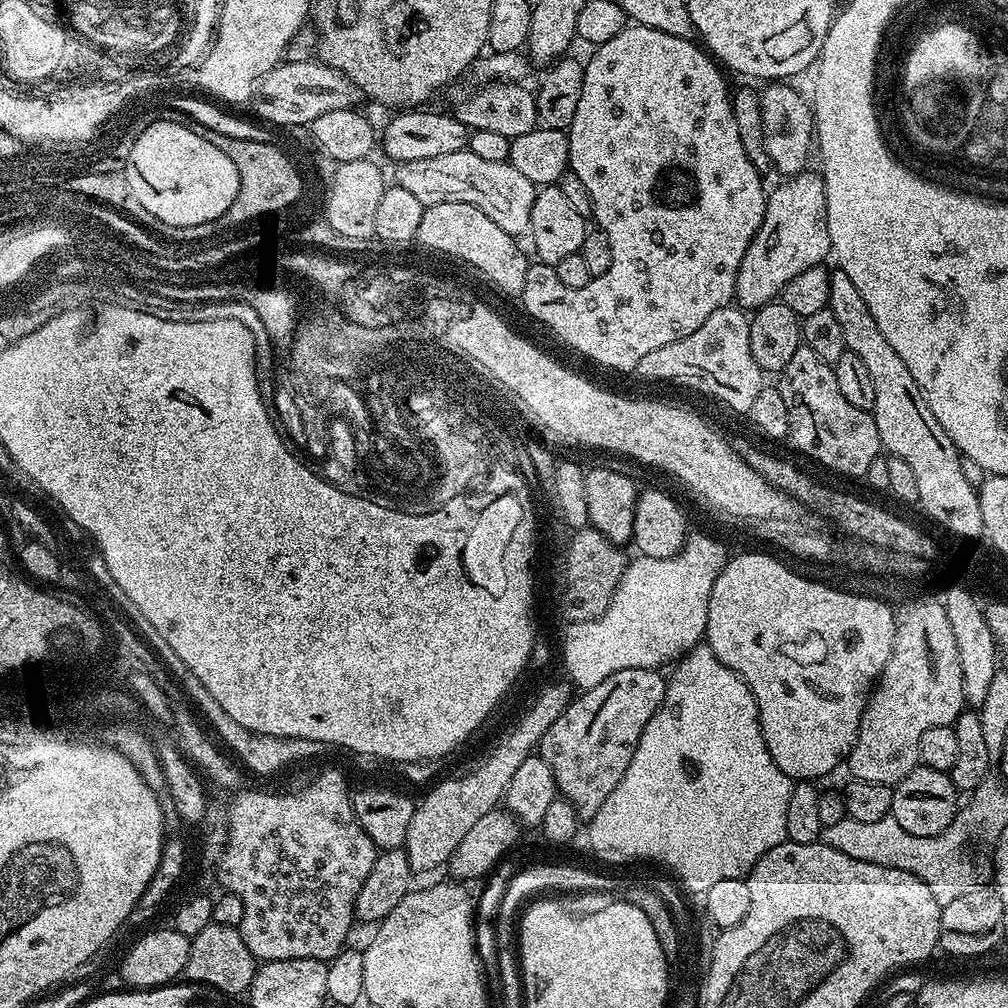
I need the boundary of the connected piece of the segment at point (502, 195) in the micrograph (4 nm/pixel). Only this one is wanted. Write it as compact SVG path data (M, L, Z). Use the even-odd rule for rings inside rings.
M467 150L447 155L439 155L434 158L421 158L418 161L406 161L401 163L396 169L395 183L402 186L409 194L414 194L418 202L425 206L430 204L441 204L442 202L462 202L482 210L490 222L498 222L506 234L517 238L523 237L528 232L528 223L530 222L530 210L534 206L534 198L538 191L537 185L530 182L530 178L525 178L514 170L514 166L507 162L489 162L483 158L478 158L478 154Z

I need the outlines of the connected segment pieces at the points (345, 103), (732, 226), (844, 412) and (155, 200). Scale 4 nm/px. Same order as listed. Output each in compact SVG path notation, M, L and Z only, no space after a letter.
M318 60L298 63L285 61L272 68L260 80L254 105L257 114L272 124L305 127L327 111L357 107L361 98L361 90L354 86L352 80Z
M633 23L625 26L618 34L614 34L614 38L610 38L610 42L599 45L593 52L596 53L584 64L582 98L578 98L578 110L574 110L572 123L566 129L570 146L568 166L570 171L578 174L578 178L582 178L582 183L590 194L595 227L610 238L610 270L606 270L606 274L601 276L593 276L590 283L582 286L582 290L570 290L570 286L562 286L562 282L558 282L558 274L553 265L529 263L526 282L521 290L521 305L533 321L536 319L538 323L545 324L562 343L569 344L586 359L593 360L604 368L613 368L616 372L632 374L635 373L638 362L642 362L642 358L650 354L650 350L670 346L670 342L694 334L694 330L698 330L698 326L702 326L702 322L706 322L706 318L710 318L714 310L722 310L733 303L738 268L742 258L746 258L746 250L758 226L762 226L766 187L760 181L763 180L762 173L756 169L754 162L750 162L742 146L742 138L738 138L738 122L734 122L730 87L724 81L725 73L721 65L699 43L651 29L648 25Z
M802 346L794 350L794 358L786 362L778 380L782 402L786 402L786 410L790 414L793 446L832 472L841 472L844 476L866 475L876 455L882 452L878 426L871 412L863 412L858 410L858 406L850 406L850 402L846 402L838 386L838 378L834 378L832 365L818 358L814 350Z
M156 121L139 134L126 157L132 197L154 218L170 226L190 227L210 223L226 211L238 194L240 171L205 138L174 122Z

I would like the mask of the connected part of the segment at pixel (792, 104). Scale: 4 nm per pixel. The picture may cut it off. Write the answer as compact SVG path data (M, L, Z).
M772 82L767 85L768 89L760 92L760 105L762 106L762 130L768 157L772 159L772 168L780 171L781 177L796 176L809 167L808 151L814 148L814 113L812 105L796 88L791 88L788 82Z

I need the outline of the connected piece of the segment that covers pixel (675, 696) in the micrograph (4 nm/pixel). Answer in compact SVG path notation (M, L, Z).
M708 643L697 644L672 670L664 703L646 722L622 782L587 825L588 836L594 847L618 850L621 856L660 856L661 862L676 872L675 879L686 886L709 887L726 878L747 877L766 850L774 850L788 839L786 806L790 806L794 782L778 770L766 750L758 706L747 682L718 662Z

